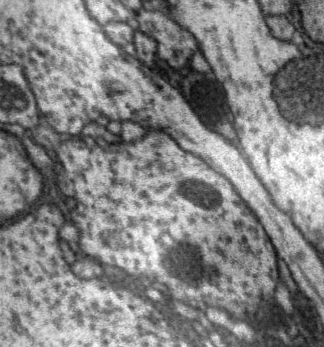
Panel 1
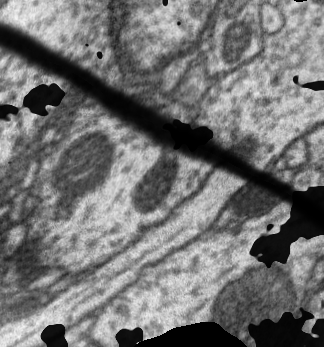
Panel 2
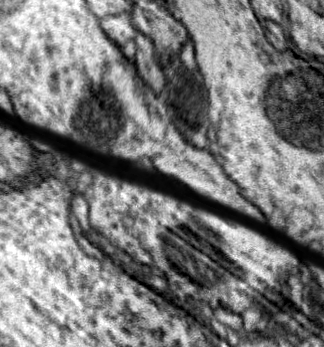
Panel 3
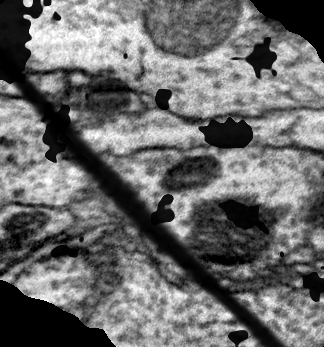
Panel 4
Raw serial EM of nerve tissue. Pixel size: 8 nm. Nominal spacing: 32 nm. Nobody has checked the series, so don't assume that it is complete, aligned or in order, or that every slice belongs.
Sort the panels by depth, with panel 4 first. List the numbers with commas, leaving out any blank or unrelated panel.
4, 3, 2, 1

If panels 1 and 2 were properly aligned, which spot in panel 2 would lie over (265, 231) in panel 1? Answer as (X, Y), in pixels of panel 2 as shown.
(118, 255)

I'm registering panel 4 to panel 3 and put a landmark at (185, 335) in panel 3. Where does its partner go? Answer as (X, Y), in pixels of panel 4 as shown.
(276, 299)

